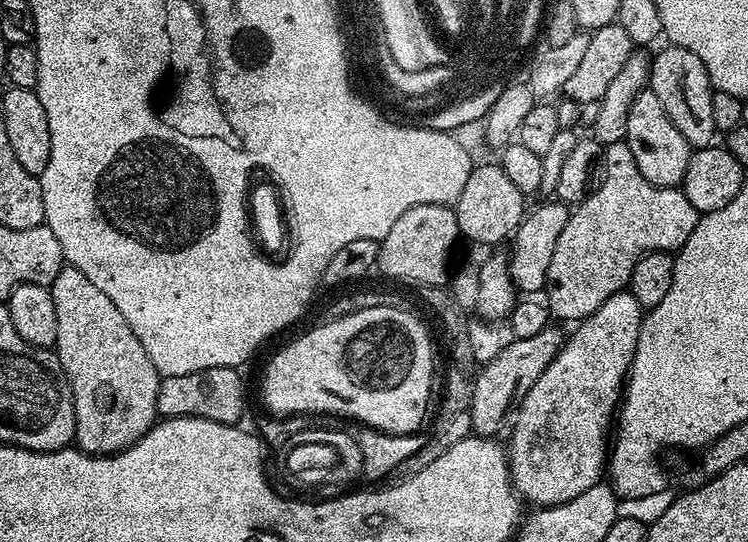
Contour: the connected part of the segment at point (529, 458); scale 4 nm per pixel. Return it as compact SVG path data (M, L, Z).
M615 292L609 300L602 302L602 306L598 306L598 310L594 310L594 314L579 321L573 332L567 333L554 362L542 370L538 382L534 382L534 386L530 386L530 390L519 400L511 421L512 437L506 440L506 451L508 471L512 474L512 484L521 501L528 503L529 500L532 506L553 508L578 498L578 494L586 494L590 486L601 483L610 455L610 429L622 399L628 367L636 356L644 313L645 309L640 307L638 298L634 298L632 292Z

